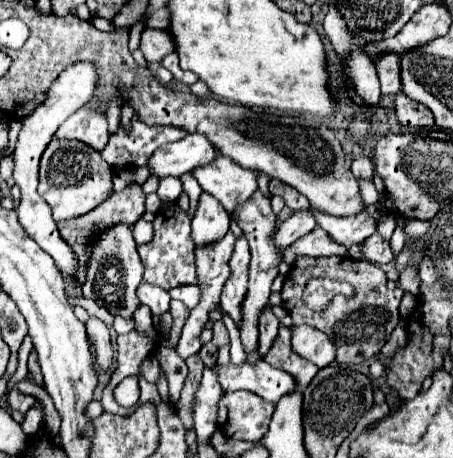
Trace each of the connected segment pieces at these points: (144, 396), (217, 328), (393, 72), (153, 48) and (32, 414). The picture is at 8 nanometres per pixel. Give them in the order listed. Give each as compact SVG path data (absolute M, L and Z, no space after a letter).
M138 376L138 386L140 389L140 397L137 403L138 406L144 404L144 402L148 402L148 400L154 402L154 404L160 404L160 402L162 402L156 384L148 384L142 376Z
M214 322L214 338L212 338L212 342L216 344L216 346L224 346L224 344L228 344L230 340L228 340L228 330L226 330L226 326L222 324L222 322Z
M384 54L376 58L376 70L382 86L382 94L398 94L402 90L400 82L400 56L396 54Z
M144 30L142 38L140 38L140 48L142 48L142 54L148 60L148 64L156 64L168 52L174 50L174 44L166 30Z
M31 408L27 412L22 423L22 429L29 438L35 437L38 433L40 425L43 421L43 416L43 410L40 408Z

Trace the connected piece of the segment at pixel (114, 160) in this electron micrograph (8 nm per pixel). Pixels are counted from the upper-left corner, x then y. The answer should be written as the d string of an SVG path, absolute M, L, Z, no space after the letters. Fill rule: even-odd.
M134 118L132 120L132 130L124 132L124 128L120 126L118 134L110 136L110 142L106 144L106 148L100 154L102 154L102 158L112 168L136 168L136 166L144 166L148 162L148 156L152 156L152 152L156 148L160 148L166 142L182 140L184 136L186 136L186 132L180 130L180 128L172 128L172 126L146 126L144 122L140 122L138 118Z

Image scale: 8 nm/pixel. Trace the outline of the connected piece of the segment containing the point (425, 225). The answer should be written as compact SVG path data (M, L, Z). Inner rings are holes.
M406 220L404 232L407 238L422 237L431 227L431 221Z

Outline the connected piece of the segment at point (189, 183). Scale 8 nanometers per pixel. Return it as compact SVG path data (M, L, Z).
M184 174L182 178L182 184L184 184L184 192L188 194L188 198L190 198L190 208L188 208L188 214L190 214L190 218L194 218L194 208L198 206L198 198L200 198L200 192L202 192L202 188L196 184L196 180L192 178L192 174Z

